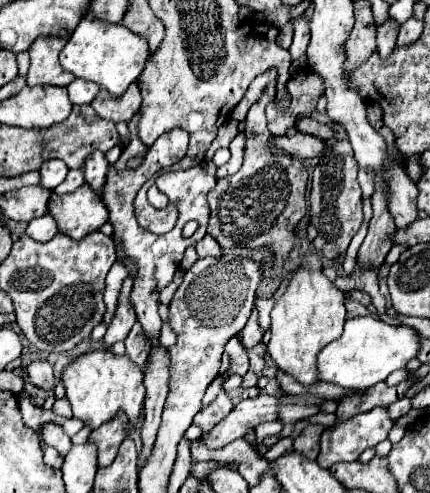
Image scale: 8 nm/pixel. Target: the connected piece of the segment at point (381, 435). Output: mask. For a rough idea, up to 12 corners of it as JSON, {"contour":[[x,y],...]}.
{"contour":[[384,407],[354,415],[320,437],[318,463],[356,461],[388,437]]}

